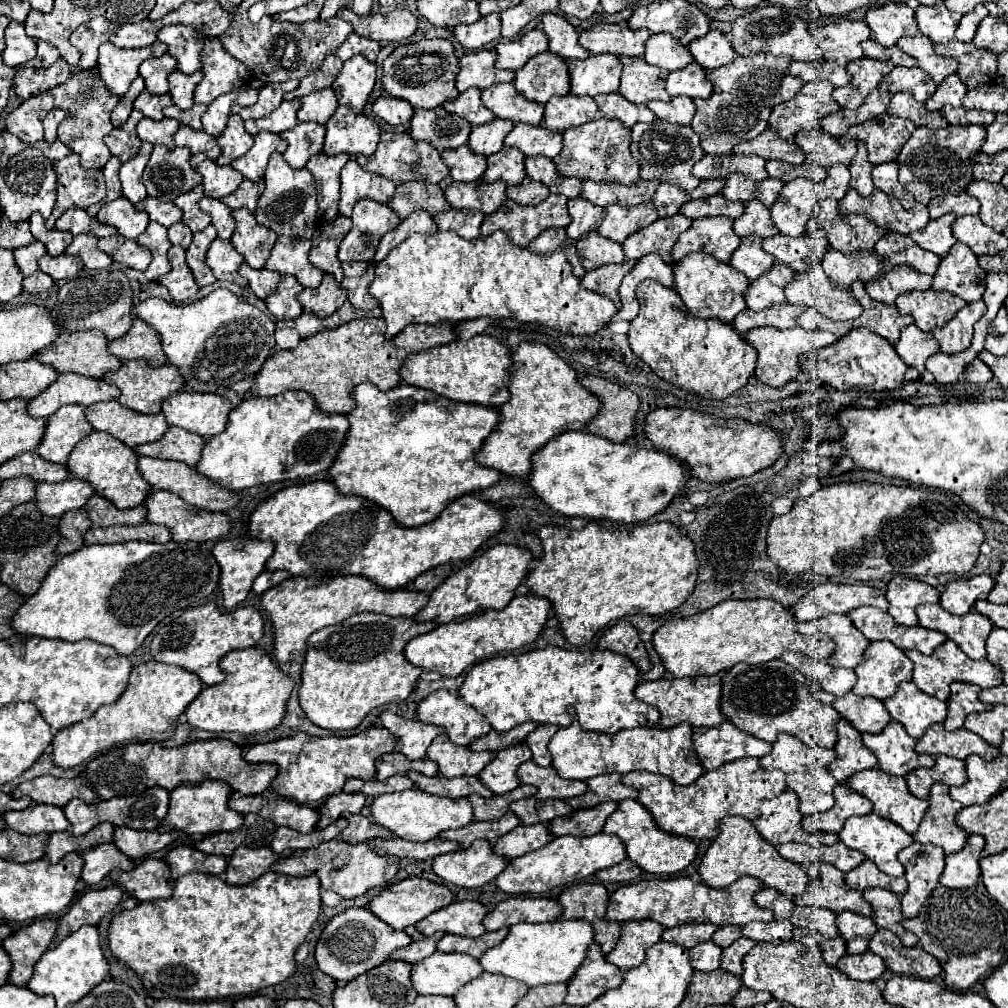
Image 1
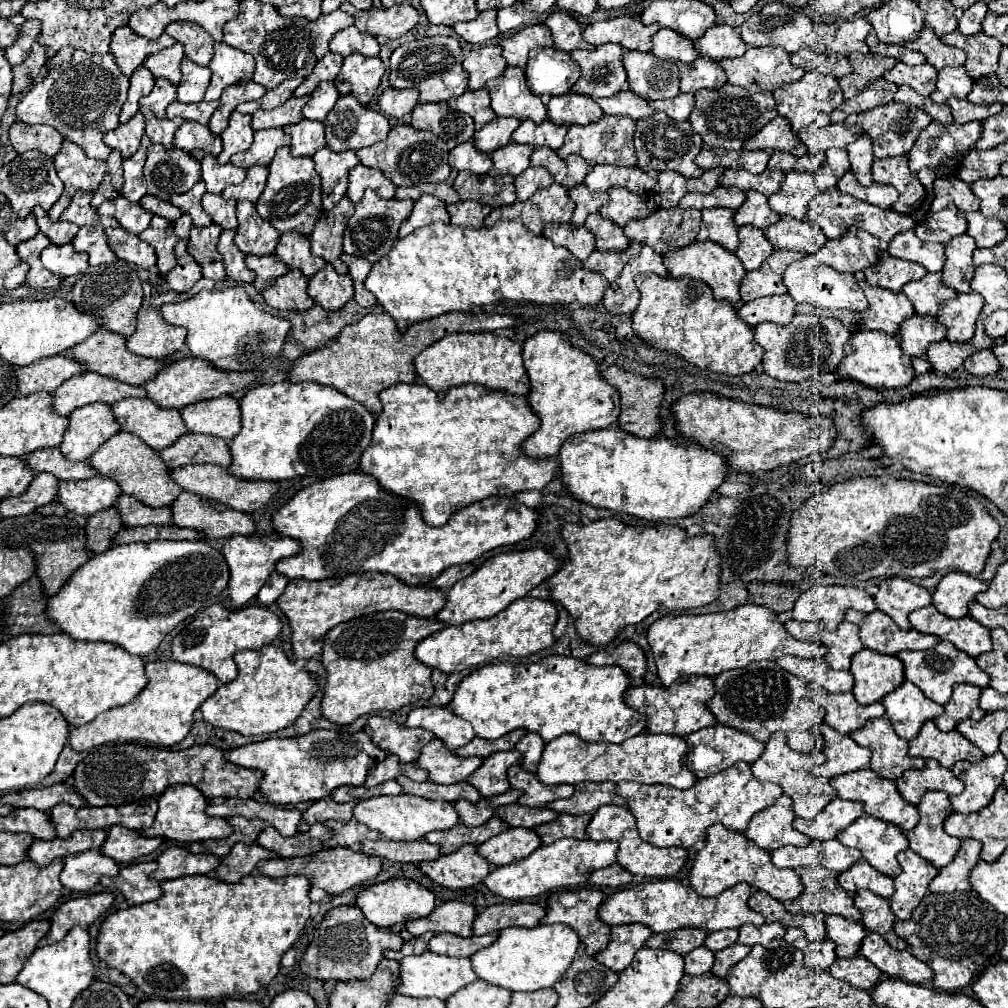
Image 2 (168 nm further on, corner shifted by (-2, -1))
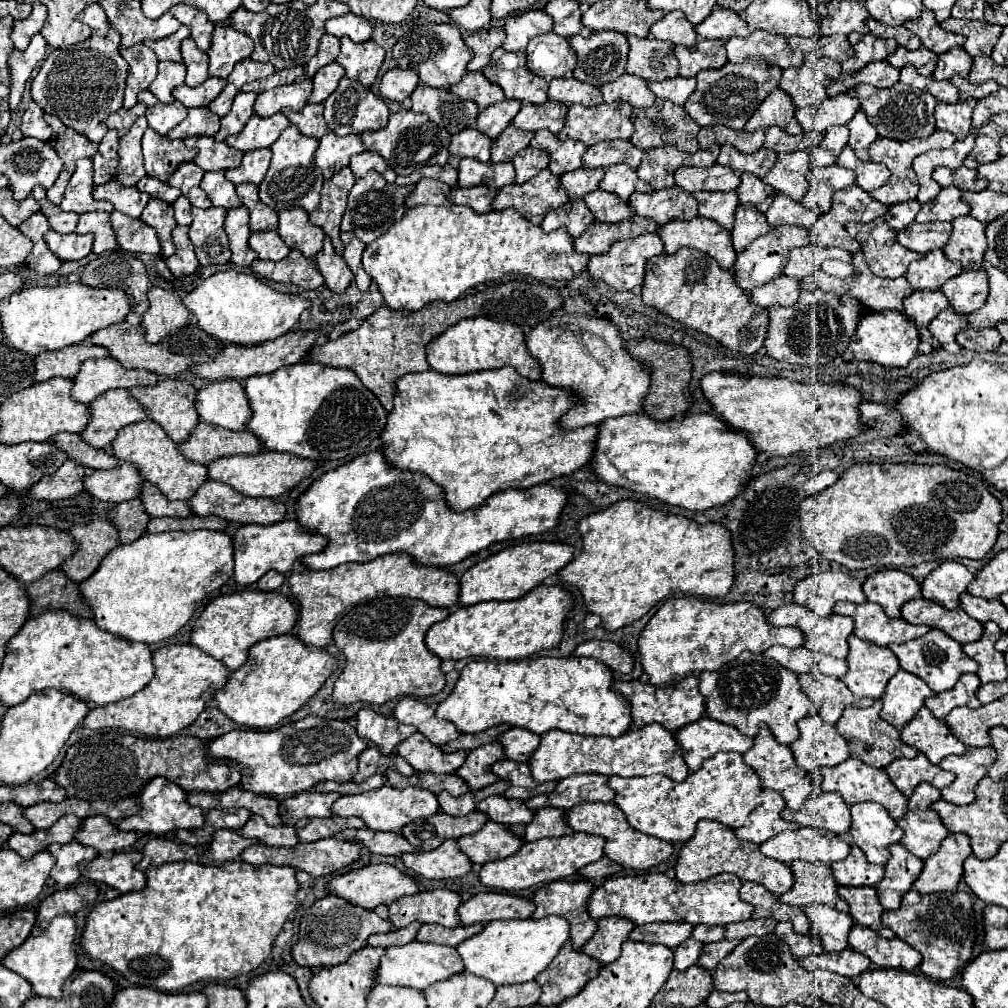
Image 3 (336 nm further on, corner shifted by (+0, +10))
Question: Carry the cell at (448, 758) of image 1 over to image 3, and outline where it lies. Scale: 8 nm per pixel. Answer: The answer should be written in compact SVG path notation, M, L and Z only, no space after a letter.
M414 733L408 739L404 739L396 753L404 757L416 771L434 771L434 773L454 773L466 759L466 751L454 751L446 753L440 747L426 741L422 733Z

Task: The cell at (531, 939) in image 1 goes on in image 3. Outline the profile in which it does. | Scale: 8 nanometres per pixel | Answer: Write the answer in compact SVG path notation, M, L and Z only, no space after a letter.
M548 915L544 919L506 919L488 923L482 933L458 945L466 971L484 977L494 985L526 983L544 971L558 955L560 947L570 939L570 925L564 917Z

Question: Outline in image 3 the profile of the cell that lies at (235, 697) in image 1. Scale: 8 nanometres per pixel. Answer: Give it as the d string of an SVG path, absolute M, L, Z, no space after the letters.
M276 635L254 643L246 663L228 675L224 687L214 693L218 709L238 725L268 729L298 711L336 671L338 661L324 649L308 649L296 635Z

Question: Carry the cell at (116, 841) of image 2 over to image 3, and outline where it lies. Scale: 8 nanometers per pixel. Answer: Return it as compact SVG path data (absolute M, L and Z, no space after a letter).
M96 815L84 819L84 827L76 835L78 843L94 847L98 853L122 851L136 843L134 831L120 831L108 817Z

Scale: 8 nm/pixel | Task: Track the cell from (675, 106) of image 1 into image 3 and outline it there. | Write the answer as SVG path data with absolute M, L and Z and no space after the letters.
M674 77L674 79L666 79L660 83L650 83L648 85L650 91L660 97L660 99L668 99L676 105L684 105L686 99L694 93L696 89L696 79L684 79L684 77Z

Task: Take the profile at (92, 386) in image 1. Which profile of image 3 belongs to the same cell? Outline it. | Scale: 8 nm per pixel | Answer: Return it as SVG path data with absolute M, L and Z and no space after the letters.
M112 357L90 359L86 361L80 371L74 375L72 385L72 399L78 403L90 403L94 397L108 389L116 387L136 387L136 385L156 385L158 375L152 371L140 369L126 369Z

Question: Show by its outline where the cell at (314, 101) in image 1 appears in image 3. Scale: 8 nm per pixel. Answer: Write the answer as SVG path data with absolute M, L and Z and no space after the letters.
M330 63L330 65L326 65L326 69L320 69L312 79L314 91L308 99L308 103L322 103L338 87L338 81L342 77L344 77L344 69L338 63Z

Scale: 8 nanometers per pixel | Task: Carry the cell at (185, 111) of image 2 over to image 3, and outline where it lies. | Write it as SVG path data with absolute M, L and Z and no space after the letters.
M210 77L208 81L204 81L198 87L188 87L188 85L180 85L178 89L174 89L174 99L180 101L184 107L208 107L224 89L226 79L216 79Z

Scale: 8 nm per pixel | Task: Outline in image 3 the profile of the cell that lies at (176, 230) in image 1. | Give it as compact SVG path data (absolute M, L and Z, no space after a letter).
M184 195L178 197L172 203L172 207L174 207L174 215L176 215L176 223L178 225L190 225L192 223L192 213L190 213L192 205L190 205L190 201Z

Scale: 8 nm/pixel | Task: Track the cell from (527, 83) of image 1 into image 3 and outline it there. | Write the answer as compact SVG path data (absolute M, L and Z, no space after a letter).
M550 31L534 37L528 43L526 61L528 69L534 75L552 81L558 77L572 75L572 69L576 67L576 53L570 47L568 39Z

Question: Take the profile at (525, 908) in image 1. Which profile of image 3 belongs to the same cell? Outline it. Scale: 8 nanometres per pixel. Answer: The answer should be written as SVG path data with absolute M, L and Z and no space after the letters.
M478 893L458 909L462 925L490 923L496 919L528 919L534 913L534 903L514 893Z

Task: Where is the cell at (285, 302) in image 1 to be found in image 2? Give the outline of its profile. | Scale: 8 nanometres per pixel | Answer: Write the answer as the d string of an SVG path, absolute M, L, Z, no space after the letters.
M296 268L276 278L262 296L276 310L308 310L314 306L314 300L308 296L308 278Z

